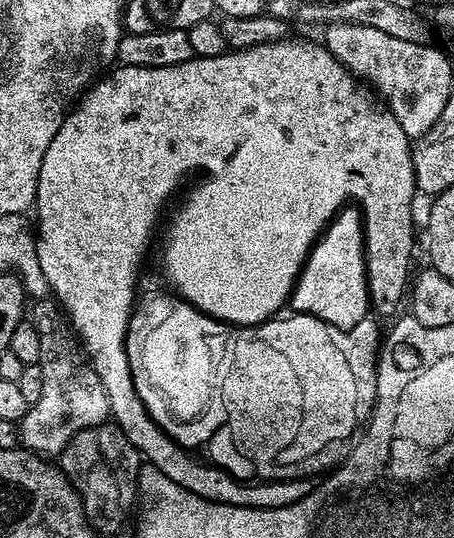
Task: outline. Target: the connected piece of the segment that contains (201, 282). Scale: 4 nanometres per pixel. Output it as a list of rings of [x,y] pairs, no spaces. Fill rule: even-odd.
[[[279,38],[269,40],[266,44],[257,44],[251,48],[235,48],[222,52],[219,56],[194,55],[188,62],[180,62],[180,66],[145,68],[144,66],[123,64],[107,71],[101,79],[87,87],[84,95],[75,103],[65,122],[60,126],[56,138],[52,138],[52,142],[44,154],[44,163],[40,166],[38,198],[36,201],[36,213],[38,212],[36,254],[40,258],[40,270],[44,270],[44,278],[48,278],[48,286],[53,299],[57,301],[63,313],[68,317],[70,327],[74,329],[90,364],[96,370],[96,374],[108,394],[113,423],[121,428],[122,432],[132,442],[132,446],[136,446],[143,457],[149,463],[154,464],[156,470],[160,470],[160,474],[164,474],[164,478],[176,482],[178,488],[188,490],[200,498],[211,500],[217,504],[231,504],[232,506],[244,506],[245,508],[263,508],[264,510],[276,510],[280,506],[292,506],[296,502],[300,502],[300,498],[304,498],[314,489],[316,486],[315,481],[305,476],[294,474],[289,478],[281,480],[243,482],[231,476],[223,468],[219,468],[209,462],[201,464],[198,461],[201,459],[193,451],[182,448],[149,416],[149,412],[145,409],[144,402],[140,400],[140,394],[133,384],[128,354],[125,353],[125,336],[126,328],[129,326],[130,313],[134,311],[136,305],[134,287],[138,284],[138,271],[141,270],[142,259],[145,258],[146,251],[150,248],[150,239],[153,238],[154,227],[157,226],[158,219],[162,216],[162,207],[169,202],[170,195],[181,186],[182,179],[189,172],[194,172],[197,168],[206,167],[210,167],[210,173],[183,198],[182,205],[175,210],[174,217],[170,220],[170,229],[167,230],[166,241],[162,244],[162,268],[166,271],[167,278],[170,279],[172,286],[170,288],[177,295],[181,296],[183,300],[187,300],[189,304],[196,306],[204,314],[208,314],[212,318],[221,320],[231,326],[253,326],[255,324],[263,324],[266,320],[277,317],[281,313],[278,311],[281,310],[282,304],[284,308],[284,305],[290,299],[290,294],[294,290],[294,285],[298,279],[299,272],[302,270],[302,265],[306,263],[306,257],[310,255],[310,249],[314,247],[314,241],[320,235],[320,226],[325,225],[328,218],[333,217],[335,211],[341,209],[349,201],[346,199],[351,196],[352,199],[358,200],[354,202],[360,209],[362,217],[364,243],[366,246],[366,285],[370,291],[371,305],[376,309],[376,312],[378,308],[379,314],[377,313],[377,315],[379,317],[390,315],[390,317],[393,317],[395,315],[393,312],[401,304],[403,307],[404,301],[408,296],[408,285],[412,280],[410,259],[414,256],[414,196],[416,197],[416,185],[414,183],[414,157],[412,155],[411,137],[406,136],[404,130],[400,130],[400,122],[396,122],[396,118],[390,113],[390,109],[379,103],[359,83],[354,73],[349,72],[325,46],[321,43],[313,44],[310,40],[290,39]],[[249,83],[270,84],[270,88],[262,88],[258,92],[258,104],[266,111],[262,116],[262,120],[270,125],[262,124],[259,128],[253,128],[252,125],[246,124],[242,128],[242,136],[250,141],[242,140],[238,145],[222,144],[222,124],[242,124],[246,120],[246,112],[250,116],[254,116],[258,112],[258,104],[254,101],[253,94],[249,92]],[[282,84],[286,88],[299,88],[302,91],[302,132],[306,135],[306,140],[294,140],[289,144],[286,139],[289,138],[290,131],[294,128],[293,122],[286,120],[283,124],[278,124],[282,120],[282,96],[278,93],[282,88]]]

